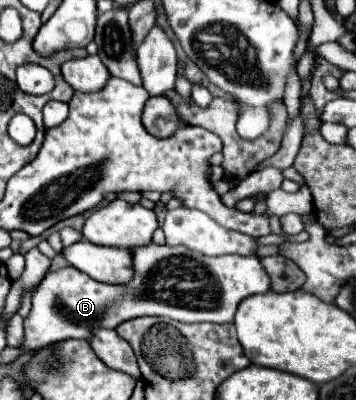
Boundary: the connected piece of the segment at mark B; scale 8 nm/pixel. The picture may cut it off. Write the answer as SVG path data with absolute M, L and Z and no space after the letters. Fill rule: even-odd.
M148 243L142 247L132 247L132 263L134 263L134 277L122 285L100 283L88 277L86 273L78 271L76 267L64 267L58 271L50 271L44 281L40 283L38 291L32 297L30 315L24 319L24 339L22 349L36 349L48 343L58 343L64 339L92 339L94 329L116 329L120 323L136 317L158 315L168 317L182 323L232 323L236 307L242 299L266 293L270 289L268 275L260 267L258 257L242 257L242 255L220 255L220 257L206 257L198 251L192 251L184 245L158 245Z

